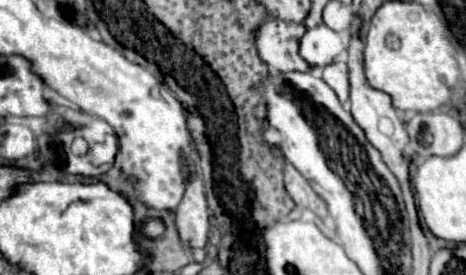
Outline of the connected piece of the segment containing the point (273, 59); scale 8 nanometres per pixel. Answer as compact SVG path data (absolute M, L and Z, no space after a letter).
M267 19L257 33L257 49L261 59L277 71L309 71L309 65L299 57L299 39L305 25L293 25L277 19Z

